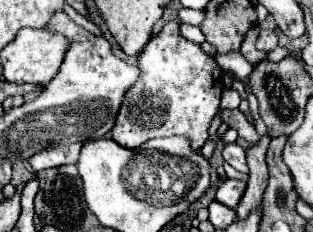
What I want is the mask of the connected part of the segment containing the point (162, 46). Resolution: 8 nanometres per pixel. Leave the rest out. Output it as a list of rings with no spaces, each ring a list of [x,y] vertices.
[[[168,21],[162,31],[144,45],[138,55],[140,77],[126,91],[110,135],[122,147],[136,149],[148,139],[182,135],[192,141],[192,149],[200,149],[208,139],[208,127],[220,111],[222,69],[214,57],[206,55],[198,43],[180,35],[180,23]]]

